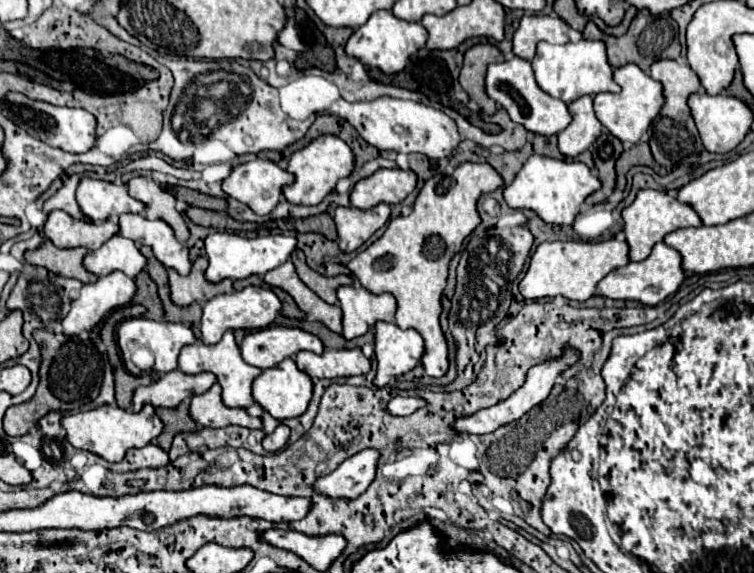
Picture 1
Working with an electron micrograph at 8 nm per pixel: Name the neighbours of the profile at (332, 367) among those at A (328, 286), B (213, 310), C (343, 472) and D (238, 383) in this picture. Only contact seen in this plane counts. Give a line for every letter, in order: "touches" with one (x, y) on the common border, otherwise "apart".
A: apart
B: apart
C: apart
D: apart

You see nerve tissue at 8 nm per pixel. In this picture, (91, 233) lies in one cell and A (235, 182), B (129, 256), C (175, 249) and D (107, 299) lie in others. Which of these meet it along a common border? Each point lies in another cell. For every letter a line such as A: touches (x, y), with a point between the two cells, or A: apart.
A: apart
B: touches (103, 243)
C: touches (118, 227)
D: apart

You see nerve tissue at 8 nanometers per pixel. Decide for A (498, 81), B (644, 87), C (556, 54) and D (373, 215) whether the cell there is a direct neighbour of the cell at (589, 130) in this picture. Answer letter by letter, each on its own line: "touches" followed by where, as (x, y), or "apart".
A: touches (569, 123)
B: touches (595, 113)
C: touches (580, 97)
D: apart

